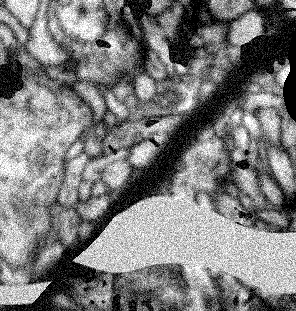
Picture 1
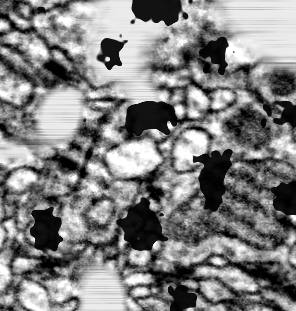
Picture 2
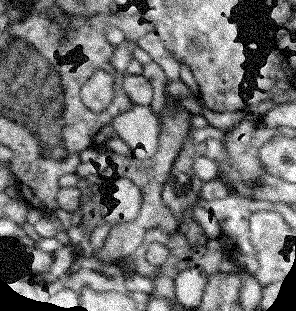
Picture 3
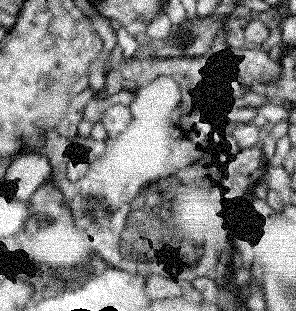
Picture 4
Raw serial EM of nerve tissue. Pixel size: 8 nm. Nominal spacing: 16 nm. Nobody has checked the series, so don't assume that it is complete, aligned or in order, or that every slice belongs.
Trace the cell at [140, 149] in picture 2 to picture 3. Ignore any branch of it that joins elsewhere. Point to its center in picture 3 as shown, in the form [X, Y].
[139, 127]

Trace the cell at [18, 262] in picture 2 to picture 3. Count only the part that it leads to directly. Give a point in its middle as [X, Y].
[134, 282]

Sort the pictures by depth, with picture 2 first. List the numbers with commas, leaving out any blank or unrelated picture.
2, 4, 1, 3

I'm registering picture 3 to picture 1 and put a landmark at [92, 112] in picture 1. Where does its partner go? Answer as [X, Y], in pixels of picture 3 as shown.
[212, 111]

